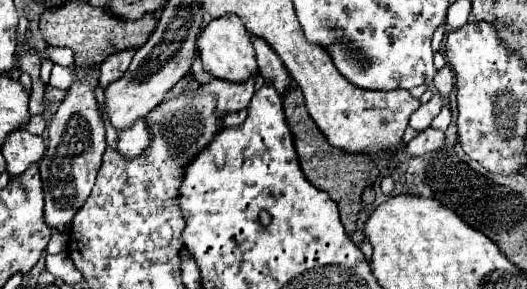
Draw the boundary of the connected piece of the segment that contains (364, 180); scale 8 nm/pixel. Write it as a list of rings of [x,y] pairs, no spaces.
[[[299,87],[289,89],[289,93],[283,97],[283,107],[285,107],[285,115],[287,115],[287,121],[289,121],[293,139],[295,139],[295,149],[297,149],[299,163],[301,163],[305,177],[317,189],[329,193],[329,197],[339,205],[343,227],[345,227],[347,235],[351,237],[357,231],[355,223],[357,223],[357,217],[361,211],[361,195],[363,195],[365,187],[371,187],[379,177],[379,169],[377,169],[375,161],[369,159],[367,155],[349,155],[341,149],[331,147],[327,143],[325,135],[319,131],[319,127],[311,119],[311,115],[307,113],[307,107],[303,103],[303,95],[301,95]]]

